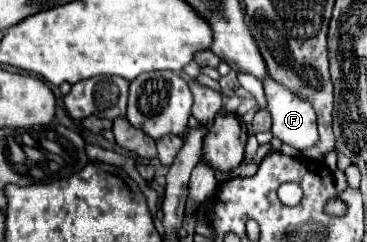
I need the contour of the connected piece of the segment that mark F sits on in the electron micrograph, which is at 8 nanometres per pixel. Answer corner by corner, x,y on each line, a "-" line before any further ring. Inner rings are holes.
272,78
264,80
268,112
272,114
272,134
296,150
306,150
318,144
316,114
310,102
300,100

